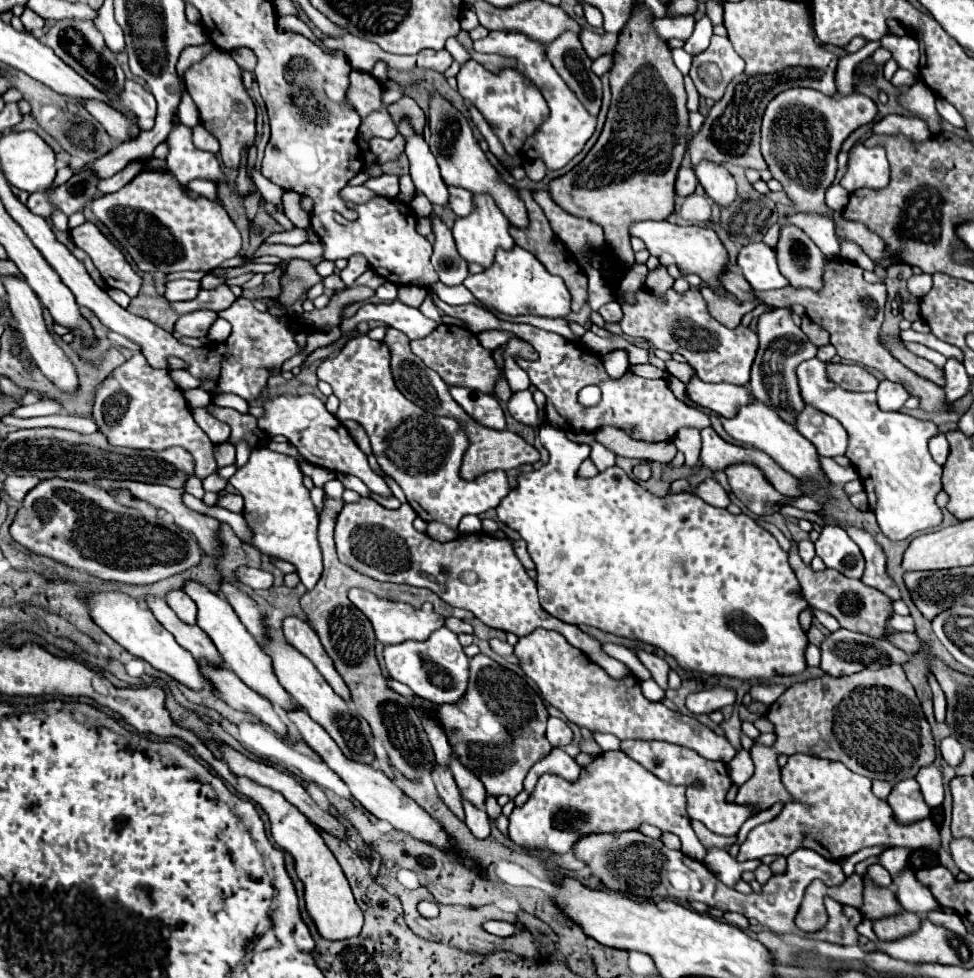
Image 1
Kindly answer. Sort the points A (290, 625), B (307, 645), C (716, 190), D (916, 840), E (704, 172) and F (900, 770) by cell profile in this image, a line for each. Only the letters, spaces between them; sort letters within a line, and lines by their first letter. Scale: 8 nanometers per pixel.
A B
C E
D
F

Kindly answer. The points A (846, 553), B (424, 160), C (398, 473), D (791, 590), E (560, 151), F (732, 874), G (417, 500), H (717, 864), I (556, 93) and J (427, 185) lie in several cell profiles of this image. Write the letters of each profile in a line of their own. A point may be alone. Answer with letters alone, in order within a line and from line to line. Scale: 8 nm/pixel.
A
B J
C G
D
E I
F H

